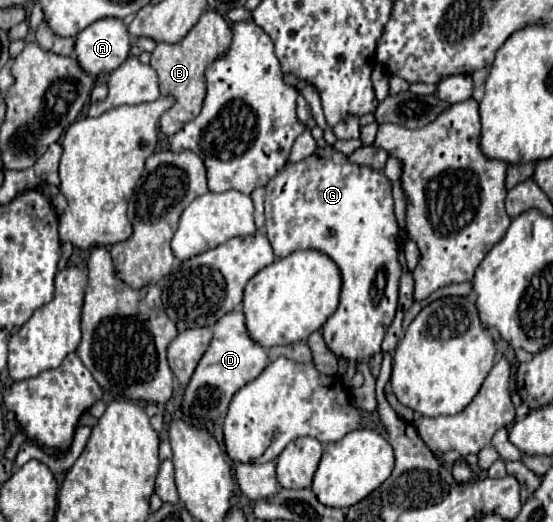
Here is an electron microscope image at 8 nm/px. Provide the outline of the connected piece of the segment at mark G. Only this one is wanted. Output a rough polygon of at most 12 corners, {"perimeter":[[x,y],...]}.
{"perimeter":[[333,147],[267,183],[277,257],[343,277],[323,337],[369,361],[395,317],[391,181]]}

